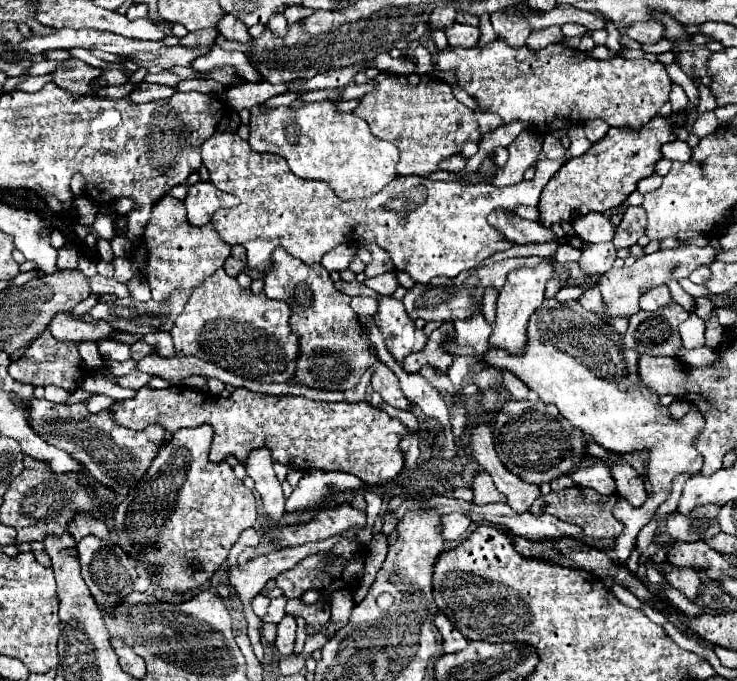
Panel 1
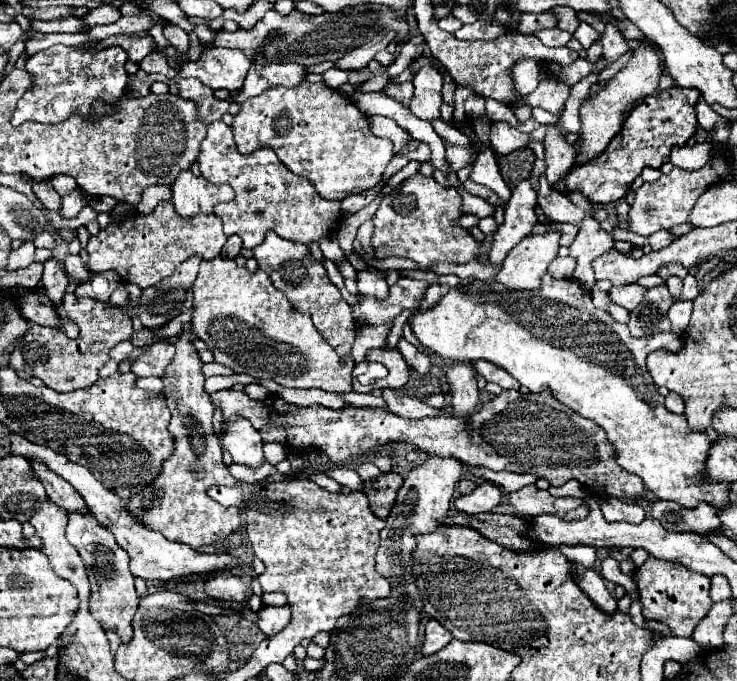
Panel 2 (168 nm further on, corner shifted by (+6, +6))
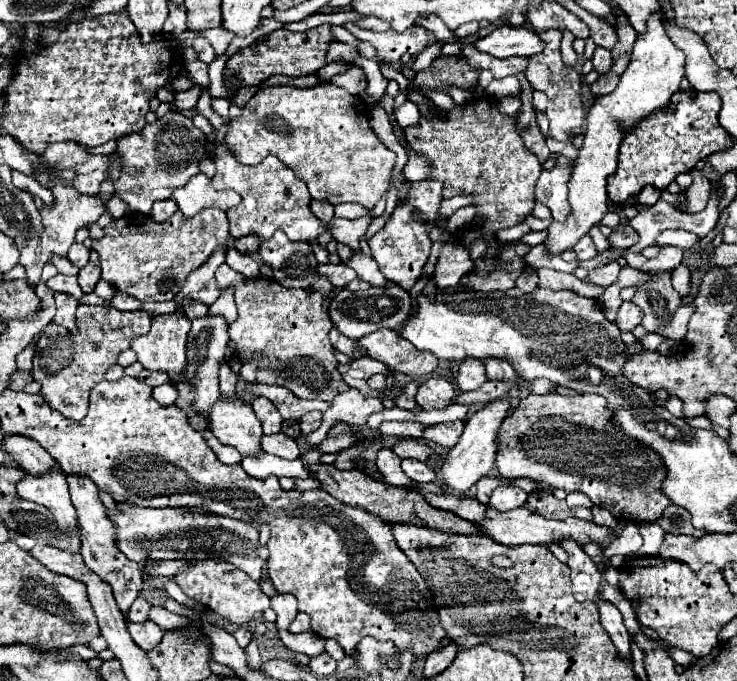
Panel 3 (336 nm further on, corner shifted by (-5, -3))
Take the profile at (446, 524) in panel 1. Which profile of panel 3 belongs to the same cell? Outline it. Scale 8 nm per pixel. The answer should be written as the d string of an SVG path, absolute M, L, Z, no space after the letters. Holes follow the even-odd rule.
M500 485L494 489L488 507L496 509L496 511L510 511L510 509L518 509L526 503L528 493L522 491L520 487L510 487L510 485Z

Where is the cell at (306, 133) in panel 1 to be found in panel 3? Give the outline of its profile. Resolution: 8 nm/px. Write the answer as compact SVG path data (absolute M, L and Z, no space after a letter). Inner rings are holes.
M320 83L310 89L280 85L258 91L246 103L242 115L230 121L226 143L244 165L256 165L268 155L278 157L284 165L292 167L298 179L308 185L312 199L326 201L330 205L358 203L366 209L372 209L380 201L382 193L388 189L396 163L396 153L392 153L372 131L368 123L368 107L360 101L360 97L346 93L332 83Z

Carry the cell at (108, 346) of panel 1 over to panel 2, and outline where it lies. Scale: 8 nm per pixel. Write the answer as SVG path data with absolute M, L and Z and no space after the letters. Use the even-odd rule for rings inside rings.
M119 342L117 346L111 348L111 358L117 360L117 362L121 362L121 360L125 360L131 352L133 352L133 344L131 344L131 342Z

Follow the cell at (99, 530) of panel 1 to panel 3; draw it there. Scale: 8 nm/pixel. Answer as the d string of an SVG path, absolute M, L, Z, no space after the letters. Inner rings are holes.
M4 437L4 451L12 455L12 459L30 475L44 475L46 471L54 469L58 461L44 451L36 441L28 441L24 437Z

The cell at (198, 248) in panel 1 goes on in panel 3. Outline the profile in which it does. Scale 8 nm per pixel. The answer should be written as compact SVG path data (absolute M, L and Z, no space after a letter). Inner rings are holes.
M204 209L196 217L186 219L180 211L174 213L168 221L158 223L150 217L134 217L134 219L118 219L104 227L104 237L92 243L92 249L100 255L102 279L112 283L116 289L136 297L138 301L170 301L180 291L186 275L206 263L206 259L216 251L216 247L228 247L228 217L220 209Z

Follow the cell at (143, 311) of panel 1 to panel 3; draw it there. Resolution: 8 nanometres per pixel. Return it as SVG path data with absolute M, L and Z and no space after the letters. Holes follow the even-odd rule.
M216 249L216 253L212 253L212 257L210 257L204 265L200 265L198 269L194 269L194 271L186 277L182 289L180 289L180 291L176 293L176 297L174 297L174 301L178 303L178 309L176 309L178 315L184 315L182 301L184 301L186 297L188 297L188 299L194 299L194 301L200 299L204 305L212 305L212 303L218 299L220 291L218 291L214 273L216 273L218 265L224 263L224 259L226 259L226 251L224 251L224 249Z

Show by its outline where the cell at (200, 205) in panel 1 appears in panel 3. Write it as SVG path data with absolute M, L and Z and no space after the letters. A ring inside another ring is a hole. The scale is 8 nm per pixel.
M204 173L194 175L184 187L176 189L172 197L178 203L184 217L194 217L202 209L210 207L228 211L230 207L236 207L242 201L242 197L236 191L216 191Z

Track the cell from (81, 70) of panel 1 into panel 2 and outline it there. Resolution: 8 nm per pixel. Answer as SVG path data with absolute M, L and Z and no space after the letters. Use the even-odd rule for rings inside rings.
M87 40L83 44L77 44L77 46L63 46L63 44L55 44L43 52L37 52L35 56L29 56L27 58L27 64L25 64L25 70L29 74L33 74L33 88L29 92L25 92L21 96L21 100L17 102L17 108L11 116L11 124L13 126L19 126L27 120L31 122L41 122L41 124L59 124L63 120L67 120L69 116L73 114L79 114L83 116L85 120L91 120L91 106L93 102L103 102L107 106L117 106L119 100L127 94L127 88L129 88L129 74L125 70L125 62L129 60L127 58L127 52L119 46L107 46L107 48L101 48L97 50L95 44L99 40Z

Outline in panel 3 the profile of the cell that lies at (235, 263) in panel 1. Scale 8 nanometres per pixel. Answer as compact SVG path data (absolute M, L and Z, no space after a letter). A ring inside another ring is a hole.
M252 235L242 237L242 239L236 239L236 241L234 241L234 247L236 247L242 255L250 255L250 253L258 251L258 245L260 245L258 237L252 237Z

